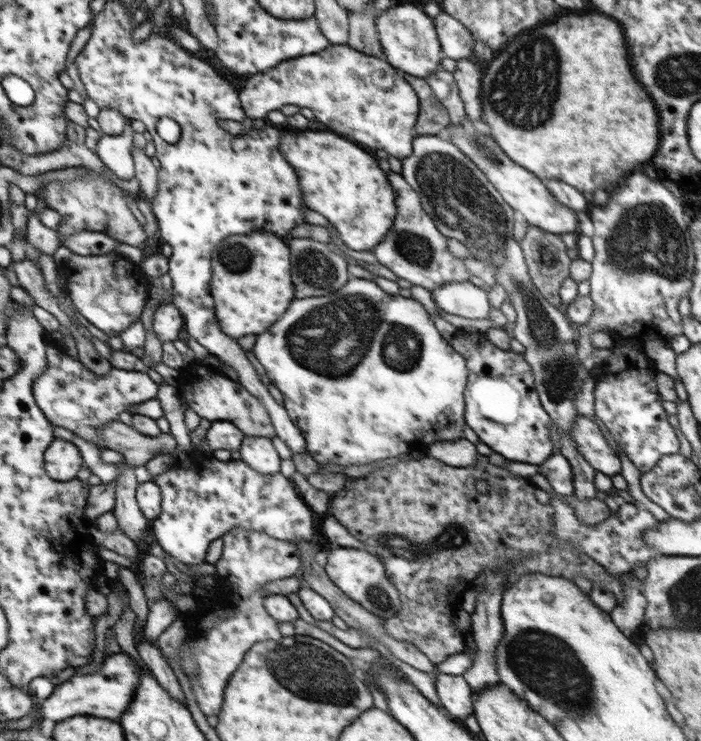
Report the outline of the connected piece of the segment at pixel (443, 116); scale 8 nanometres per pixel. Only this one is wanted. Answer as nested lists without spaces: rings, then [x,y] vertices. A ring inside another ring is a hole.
[[[403,74],[404,80],[416,92],[419,114],[415,130],[418,135],[442,135],[450,123],[447,108],[434,96],[432,88],[424,78]]]

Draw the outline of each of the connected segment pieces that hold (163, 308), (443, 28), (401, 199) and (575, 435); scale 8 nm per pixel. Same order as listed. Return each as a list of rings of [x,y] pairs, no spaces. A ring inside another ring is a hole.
[[[172,302],[160,303],[153,317],[154,333],[158,335],[162,344],[174,342],[184,336],[185,318]]]
[[[447,12],[433,18],[442,51],[452,60],[475,60],[472,33],[456,18]]]
[[[388,174],[388,180],[396,194],[396,211],[393,226],[385,239],[373,248],[376,260],[413,285],[422,286],[432,292],[435,288],[455,282],[466,282],[472,274],[465,261],[448,251],[448,239],[441,233],[441,225],[434,222],[422,208],[421,197],[404,182],[400,174]]]
[[[578,415],[569,430],[578,452],[597,472],[614,476],[621,472],[620,459],[604,439],[598,425],[588,417]]]

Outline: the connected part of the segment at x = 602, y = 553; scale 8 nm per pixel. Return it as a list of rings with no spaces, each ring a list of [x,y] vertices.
[[[558,493],[552,495],[549,504],[554,509],[553,536],[558,541],[568,541],[570,545],[586,552],[615,578],[634,570],[636,567],[647,568],[648,560],[660,555],[660,552],[650,549],[644,543],[644,532],[654,530],[659,523],[646,508],[632,503],[622,503],[619,516],[613,513],[606,520],[599,521],[596,525],[585,525],[581,523],[578,515],[575,515],[575,510],[563,499],[562,495],[560,496]]]

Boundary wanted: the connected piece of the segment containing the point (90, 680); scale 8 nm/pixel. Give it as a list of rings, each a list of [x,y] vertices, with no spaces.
[[[121,652],[109,655],[102,664],[102,670],[96,674],[88,676],[74,676],[62,686],[54,688],[52,696],[48,700],[44,699],[42,712],[38,716],[52,718],[54,722],[60,722],[70,716],[98,716],[98,718],[108,718],[108,720],[120,720],[122,712],[129,708],[134,698],[136,689],[140,681],[138,666],[135,660],[128,653]]]

